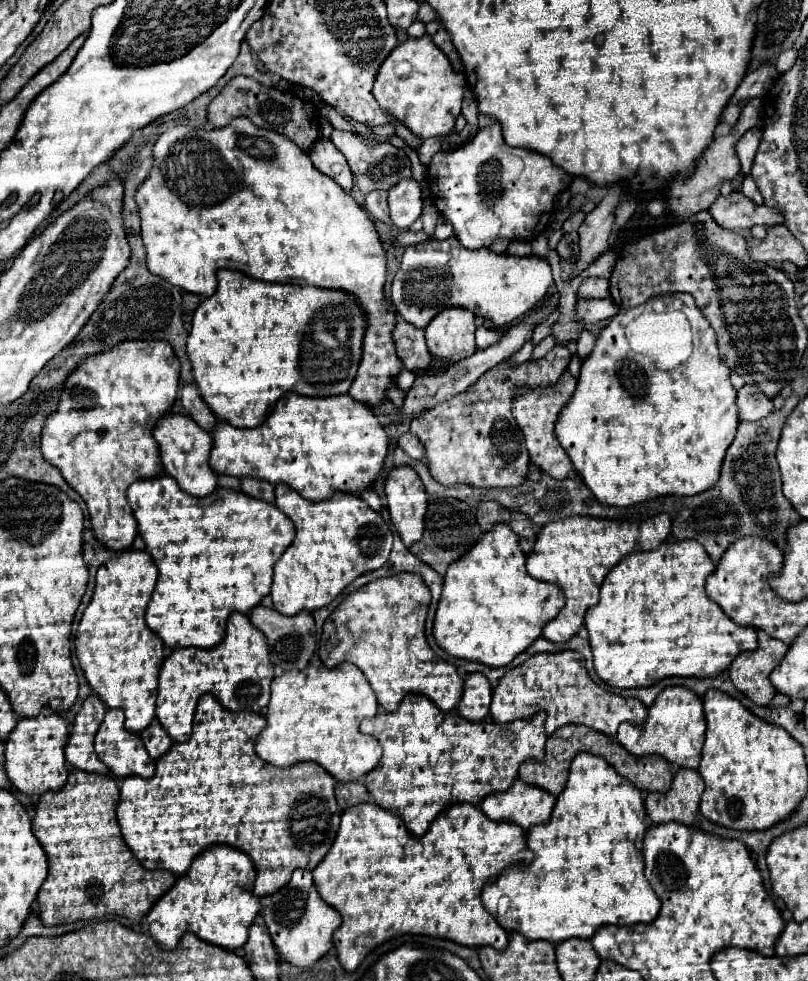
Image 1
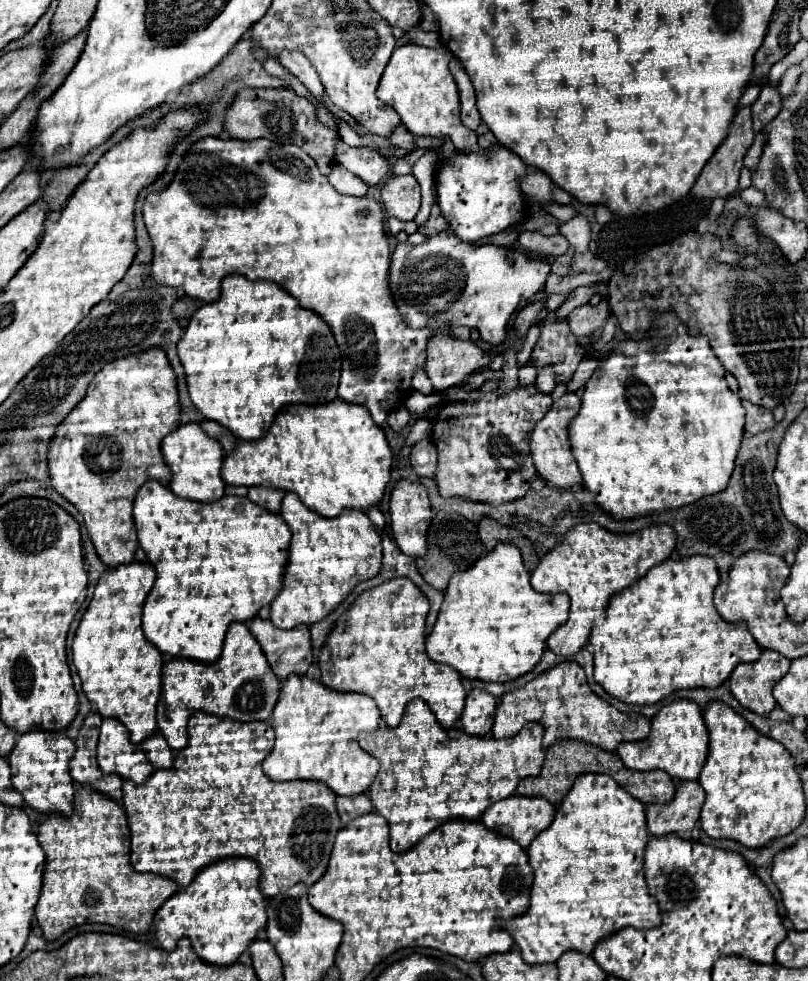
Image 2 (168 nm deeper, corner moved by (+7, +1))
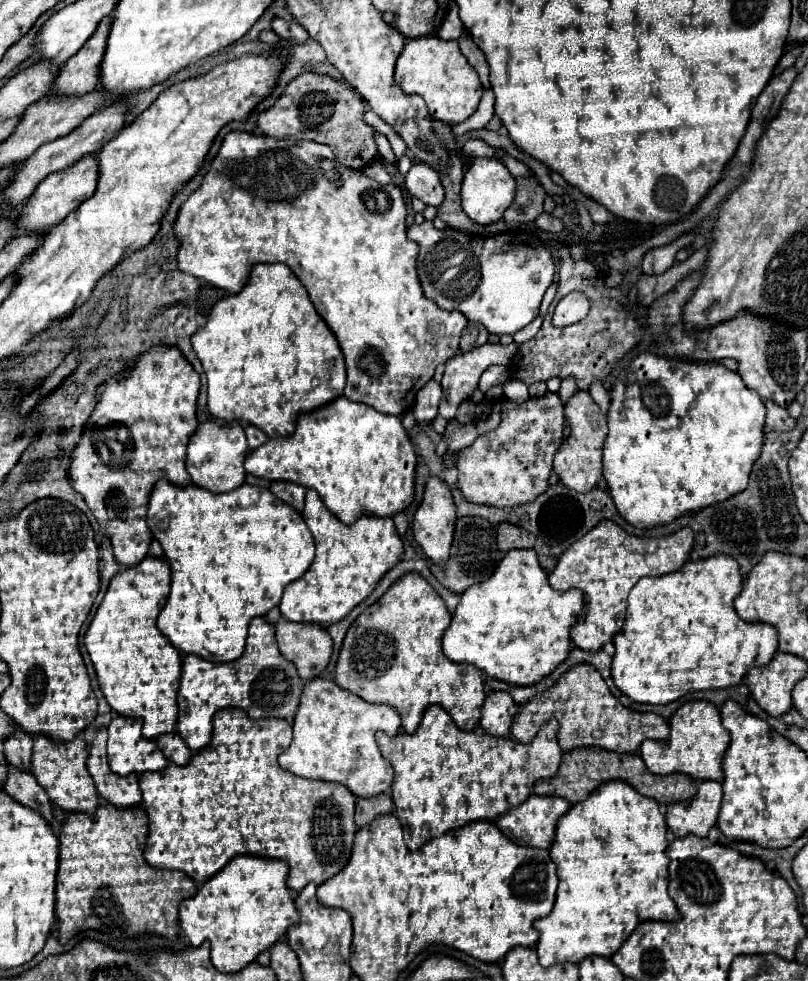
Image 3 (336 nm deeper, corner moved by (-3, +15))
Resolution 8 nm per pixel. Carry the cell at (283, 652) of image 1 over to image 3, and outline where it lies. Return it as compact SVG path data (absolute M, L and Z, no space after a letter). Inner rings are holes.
M281 618L275 630L283 656L295 664L303 680L323 674L333 652L333 640L325 628L303 628L303 624L291 624Z

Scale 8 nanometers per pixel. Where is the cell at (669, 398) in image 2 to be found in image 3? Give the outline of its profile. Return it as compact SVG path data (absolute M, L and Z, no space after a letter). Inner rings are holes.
M643 352L631 362L625 380L625 386L617 380L611 390L603 476L619 514L629 524L643 530L665 526L687 512L729 500L747 488L751 468L765 442L765 404L757 392L743 388L737 372L715 362L681 362Z

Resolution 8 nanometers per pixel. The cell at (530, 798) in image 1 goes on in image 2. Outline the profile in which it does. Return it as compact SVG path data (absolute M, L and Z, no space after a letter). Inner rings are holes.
M513 794L493 802L481 816L481 822L527 848L531 838L551 824L553 814L555 806L549 800Z

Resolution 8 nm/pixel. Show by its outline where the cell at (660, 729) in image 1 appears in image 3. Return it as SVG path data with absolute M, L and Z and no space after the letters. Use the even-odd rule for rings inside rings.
M705 700L687 702L673 714L673 718L669 720L669 728L671 728L669 740L665 740L665 742L647 740L645 744L641 744L639 754L641 754L643 762L647 764L647 768L661 776L681 772L699 782L703 782L703 780L723 782L721 760L725 756L725 750L729 748L729 732L721 724L717 706L707 704Z

